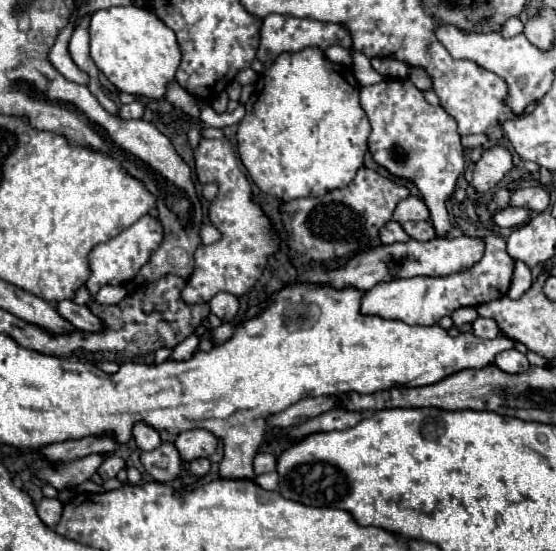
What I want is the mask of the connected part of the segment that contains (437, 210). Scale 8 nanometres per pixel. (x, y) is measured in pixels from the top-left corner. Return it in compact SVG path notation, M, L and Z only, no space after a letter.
M385 79L377 85L361 87L361 107L371 123L369 151L373 159L395 177L409 179L417 185L431 211L431 223L437 235L445 235L451 229L445 199L455 191L457 177L465 167L457 123L443 107L429 105L423 91L419 91L411 79Z

